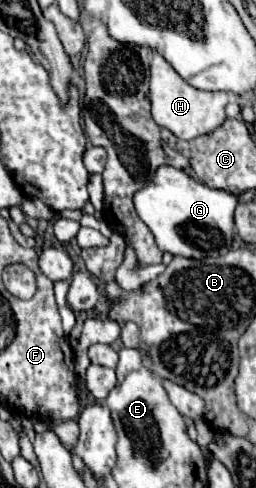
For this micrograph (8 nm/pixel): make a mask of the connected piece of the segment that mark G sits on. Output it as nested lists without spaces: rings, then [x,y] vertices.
[[[161,166],[155,172],[153,184],[147,184],[133,196],[137,216],[149,226],[161,252],[185,258],[205,258],[205,256],[225,256],[233,242],[233,212],[237,206],[237,196],[209,188],[193,180],[187,172]]]

